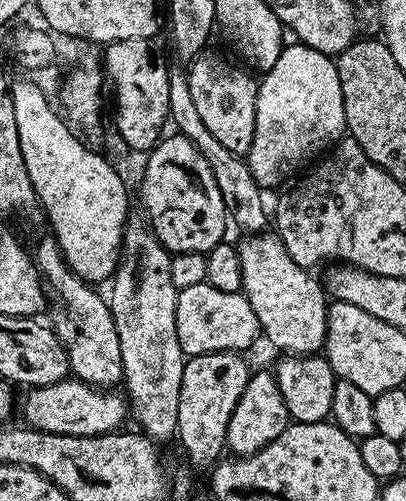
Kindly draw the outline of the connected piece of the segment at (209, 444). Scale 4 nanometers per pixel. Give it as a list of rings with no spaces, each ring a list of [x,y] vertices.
[[[206,353],[190,358],[184,364],[181,375],[181,404],[177,406],[177,441],[183,444],[188,459],[195,465],[211,467],[224,456],[233,407],[237,407],[253,372],[252,366],[247,366],[241,358],[239,353]]]

